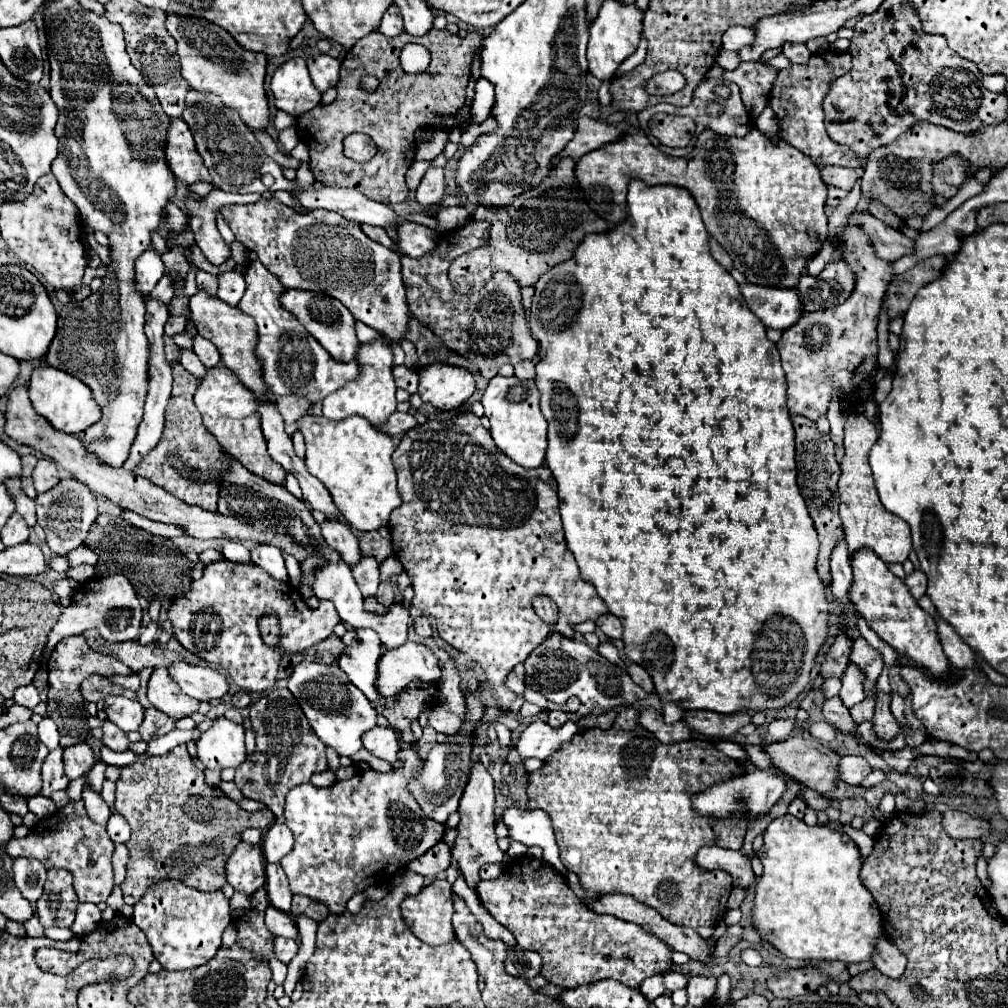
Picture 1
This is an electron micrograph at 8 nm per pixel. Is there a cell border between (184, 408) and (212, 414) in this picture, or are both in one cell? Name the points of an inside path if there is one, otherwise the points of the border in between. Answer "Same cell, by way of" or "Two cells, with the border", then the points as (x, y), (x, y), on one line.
Two cells, with the border (200, 384), (195, 391), (193, 399), (205, 427), (218, 441)

